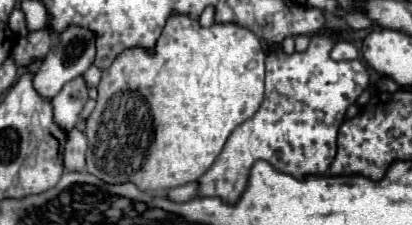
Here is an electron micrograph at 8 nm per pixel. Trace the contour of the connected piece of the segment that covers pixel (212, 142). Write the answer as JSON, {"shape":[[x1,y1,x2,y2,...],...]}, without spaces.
{"shape":[[172,16,168,18,162,36,156,42,156,52,148,54,142,48,134,48,134,50,126,50,122,52,110,68,102,70,102,80,98,84,98,100,96,100,96,108,92,110,90,118,86,120,86,138,88,138,88,152,86,152,86,172,90,172,92,176,100,178,106,184,126,184,132,182,136,184,138,190,144,192,164,192,176,186,184,186,188,182,196,182,218,158,218,154,222,152,228,136,232,134,232,130,236,126,240,126,242,122,246,122,248,118,254,116,254,112,260,108,260,102,264,98,264,46,262,42,246,28,240,28,236,24,212,24,210,28,202,28,198,24,198,20,186,18,186,16]]}

